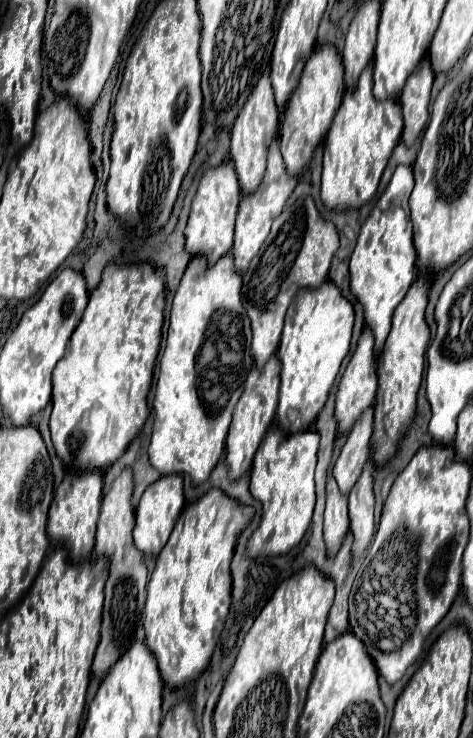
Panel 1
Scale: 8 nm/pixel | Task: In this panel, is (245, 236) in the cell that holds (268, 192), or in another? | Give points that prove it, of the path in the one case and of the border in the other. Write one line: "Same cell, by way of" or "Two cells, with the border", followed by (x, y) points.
Same cell, by way of (257, 214)

